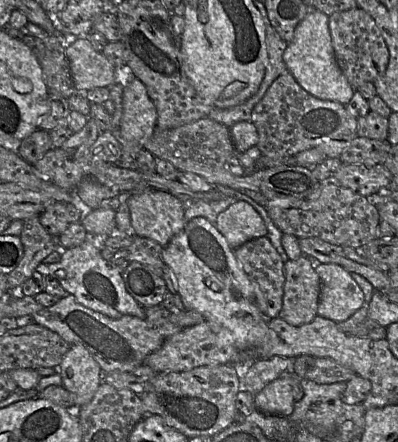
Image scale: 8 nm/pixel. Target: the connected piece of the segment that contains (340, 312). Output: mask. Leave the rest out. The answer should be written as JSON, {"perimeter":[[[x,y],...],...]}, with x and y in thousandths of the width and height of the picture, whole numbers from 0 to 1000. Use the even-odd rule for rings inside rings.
{"perimeter":[[[794,597],[807,636],[796,713],[844,731],[917,692],[915,663],[884,620],[847,597]]]}

